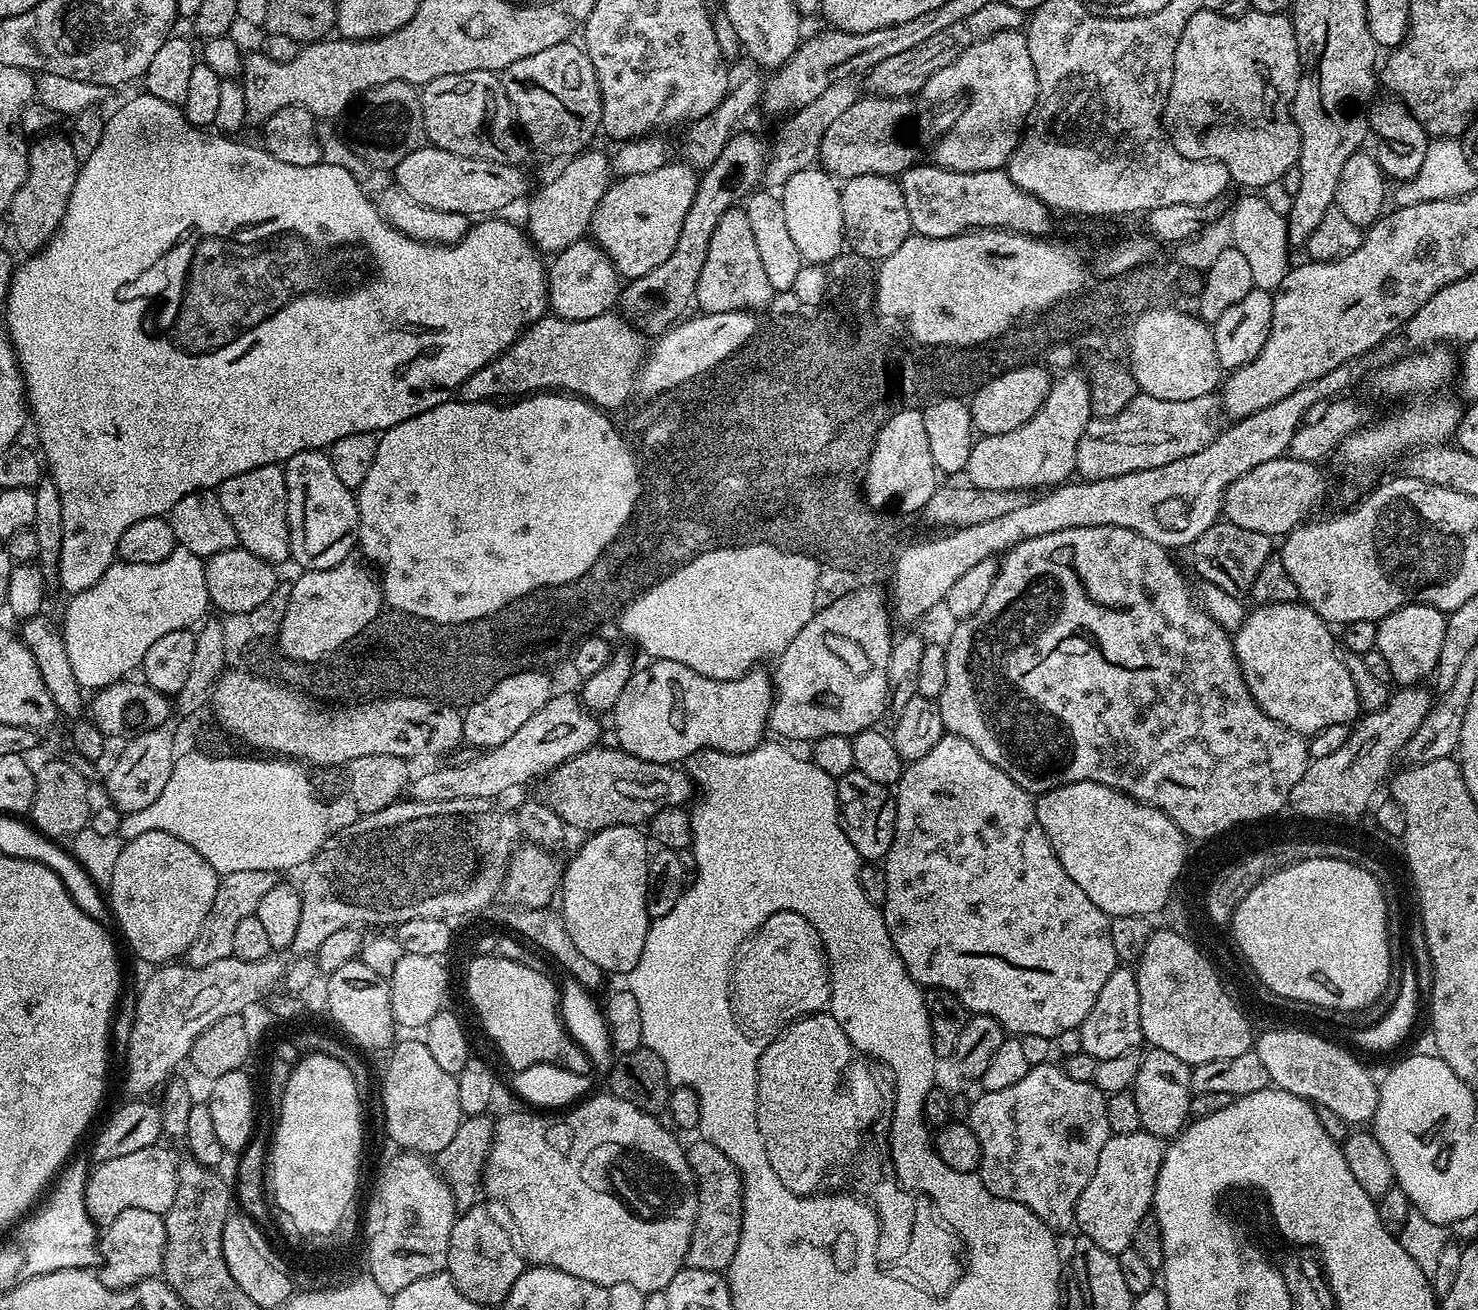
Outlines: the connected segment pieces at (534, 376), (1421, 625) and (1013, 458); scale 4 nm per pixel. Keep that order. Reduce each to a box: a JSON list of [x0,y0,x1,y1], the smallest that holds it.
[[458,310,650,410],[1376,604,1446,686],[965,370,1093,491]]

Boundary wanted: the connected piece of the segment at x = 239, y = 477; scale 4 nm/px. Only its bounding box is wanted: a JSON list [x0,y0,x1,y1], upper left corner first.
[218,464,291,566]

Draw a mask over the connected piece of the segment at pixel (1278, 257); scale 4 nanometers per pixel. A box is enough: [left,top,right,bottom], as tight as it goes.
[1231,194,1290,290]

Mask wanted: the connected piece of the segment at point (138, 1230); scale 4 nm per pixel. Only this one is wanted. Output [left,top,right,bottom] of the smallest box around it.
[98,1210,166,1288]

